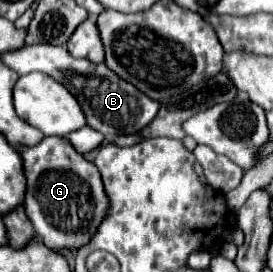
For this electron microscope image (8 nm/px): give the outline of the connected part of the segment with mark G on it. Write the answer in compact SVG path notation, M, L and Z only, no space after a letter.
M44 137L34 147L20 147L18 149L24 159L24 171L28 179L26 189L26 201L24 209L28 219L34 223L34 229L42 243L48 249L80 249L92 241L92 235L96 235L100 223L108 215L108 195L104 195L104 185L100 179L100 173L94 163L86 161L66 139L62 137Z

